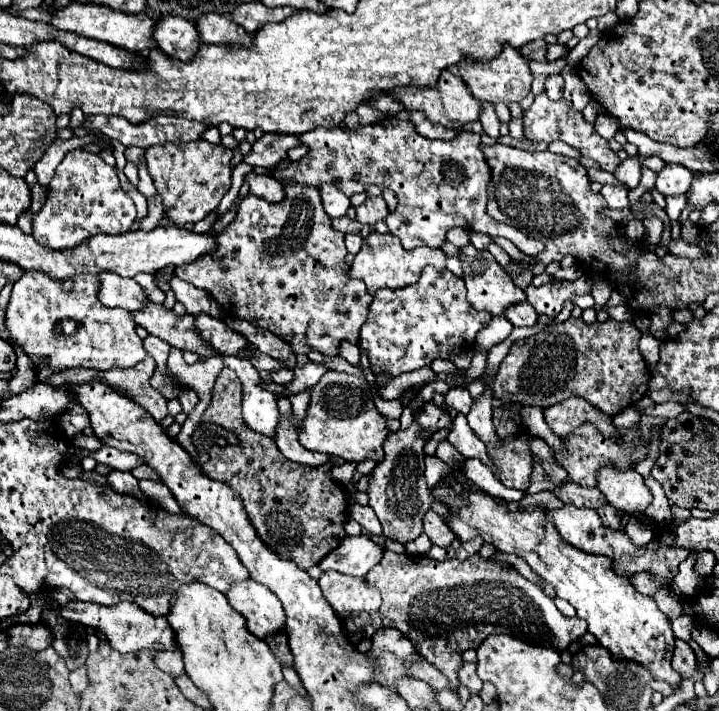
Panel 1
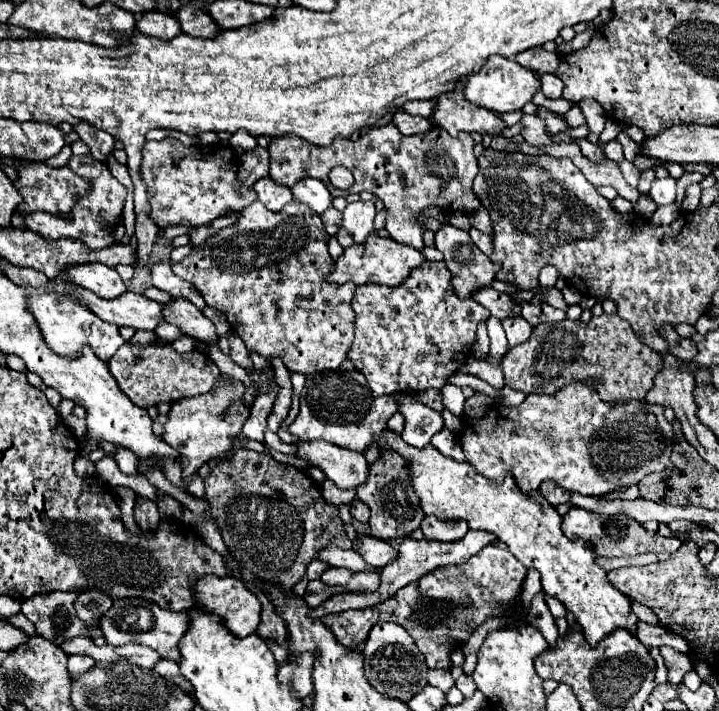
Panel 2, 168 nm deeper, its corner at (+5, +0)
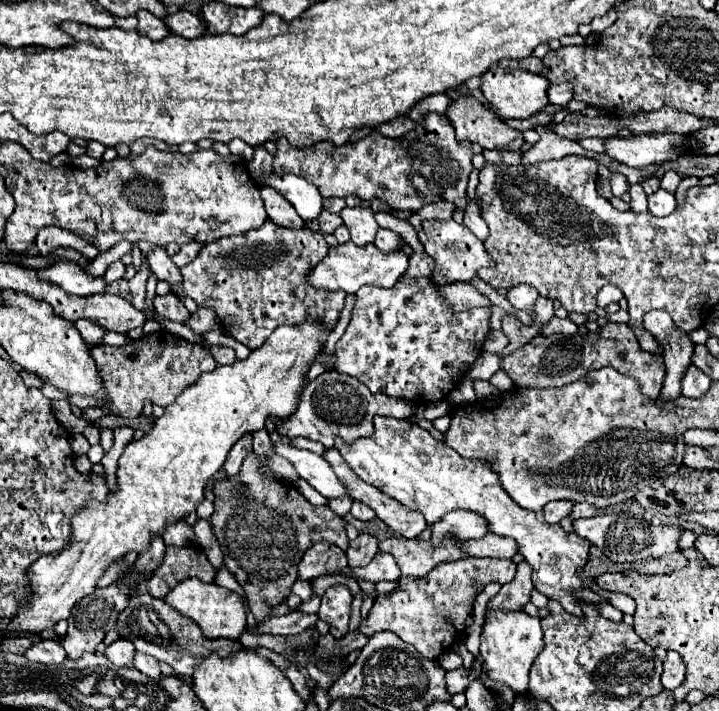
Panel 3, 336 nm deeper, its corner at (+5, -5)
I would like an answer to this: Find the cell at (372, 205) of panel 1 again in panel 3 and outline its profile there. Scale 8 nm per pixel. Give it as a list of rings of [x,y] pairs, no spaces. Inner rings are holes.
[[[344,208],[340,212],[346,228],[350,230],[350,236],[352,236],[352,242],[358,244],[358,246],[364,246],[364,244],[370,244],[374,238],[376,238],[376,232],[378,232],[378,224],[374,220],[374,212],[370,208]]]

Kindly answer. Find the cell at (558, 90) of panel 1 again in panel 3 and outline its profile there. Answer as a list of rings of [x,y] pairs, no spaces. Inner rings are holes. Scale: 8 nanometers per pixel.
[[[564,82],[564,84],[552,84],[548,88],[548,98],[552,104],[560,104],[560,106],[566,106],[572,98],[574,98],[574,88],[572,84]]]

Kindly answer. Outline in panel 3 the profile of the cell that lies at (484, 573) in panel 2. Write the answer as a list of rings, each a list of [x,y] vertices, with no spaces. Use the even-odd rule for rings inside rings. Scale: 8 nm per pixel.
[[[464,558],[438,564],[422,578],[402,576],[394,592],[374,598],[374,606],[368,618],[362,620],[358,630],[366,636],[372,636],[376,632],[394,632],[428,660],[438,660],[444,650],[448,650],[456,640],[464,638],[464,622],[468,616],[472,616],[472,606],[476,600],[474,588],[486,586],[490,582],[506,584],[514,578],[514,572],[516,564],[512,560]]]

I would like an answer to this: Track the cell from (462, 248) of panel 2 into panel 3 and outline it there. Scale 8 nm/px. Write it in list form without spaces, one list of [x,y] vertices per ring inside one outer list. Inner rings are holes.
[[[424,220],[418,238],[424,246],[424,252],[434,260],[432,280],[440,286],[452,282],[470,282],[480,268],[494,264],[484,244],[464,224],[458,224],[454,220]]]

